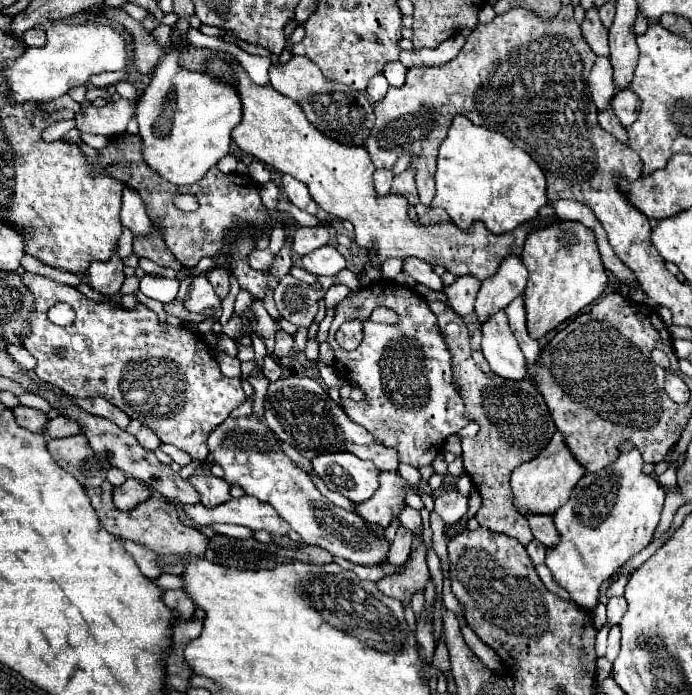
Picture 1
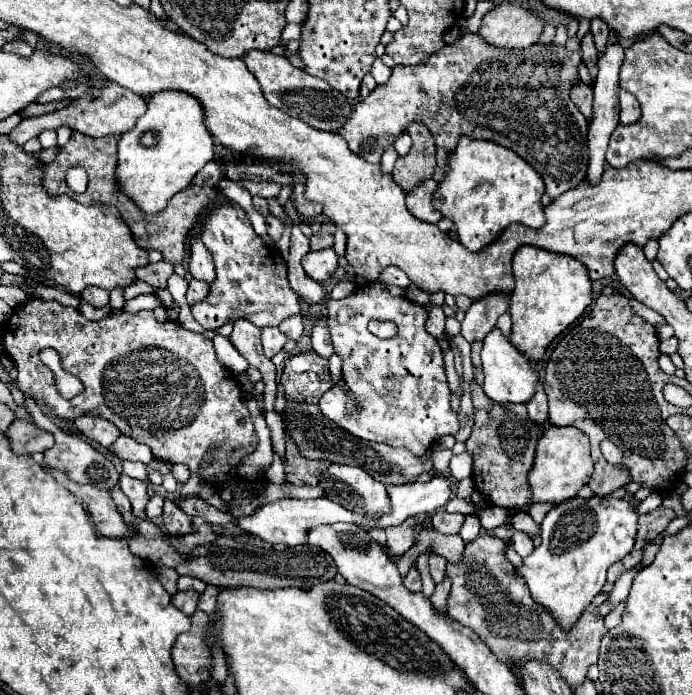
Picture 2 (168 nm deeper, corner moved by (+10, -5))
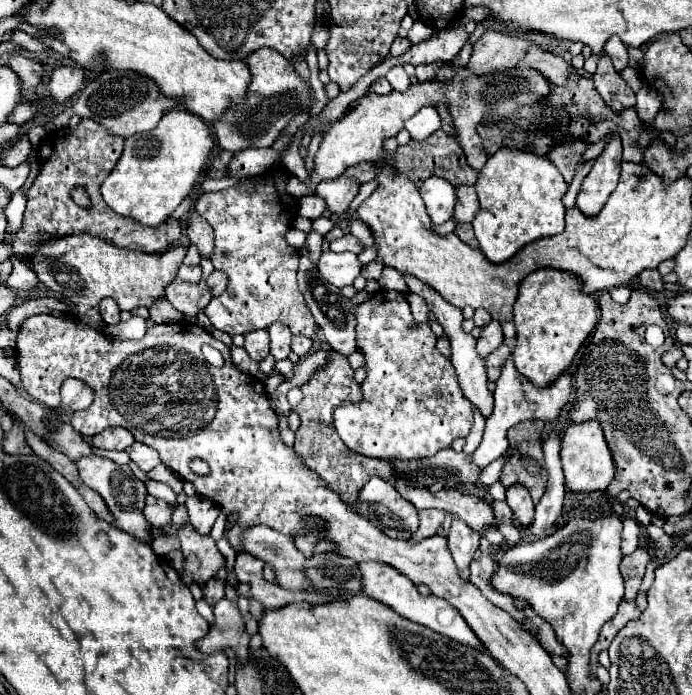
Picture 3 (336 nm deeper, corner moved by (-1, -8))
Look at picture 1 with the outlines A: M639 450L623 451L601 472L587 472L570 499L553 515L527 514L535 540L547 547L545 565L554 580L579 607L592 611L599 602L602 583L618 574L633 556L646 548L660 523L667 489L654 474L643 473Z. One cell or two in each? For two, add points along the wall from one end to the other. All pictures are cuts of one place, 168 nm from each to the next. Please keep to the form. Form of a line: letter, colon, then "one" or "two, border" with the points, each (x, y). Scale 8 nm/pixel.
A: two, border (553, 515), (552, 521), (558, 535), (558, 540), (547, 548)

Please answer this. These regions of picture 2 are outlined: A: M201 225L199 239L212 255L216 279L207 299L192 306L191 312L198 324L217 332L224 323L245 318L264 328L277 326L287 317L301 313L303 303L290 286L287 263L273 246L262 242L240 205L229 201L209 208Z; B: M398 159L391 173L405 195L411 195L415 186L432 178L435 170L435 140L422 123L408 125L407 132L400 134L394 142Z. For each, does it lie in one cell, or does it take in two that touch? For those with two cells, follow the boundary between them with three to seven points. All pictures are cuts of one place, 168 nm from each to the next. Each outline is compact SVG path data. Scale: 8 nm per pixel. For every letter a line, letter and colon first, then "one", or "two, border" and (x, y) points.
A: one
B: two, border (407, 132), (411, 141), (409, 151), (404, 156), (398, 158)

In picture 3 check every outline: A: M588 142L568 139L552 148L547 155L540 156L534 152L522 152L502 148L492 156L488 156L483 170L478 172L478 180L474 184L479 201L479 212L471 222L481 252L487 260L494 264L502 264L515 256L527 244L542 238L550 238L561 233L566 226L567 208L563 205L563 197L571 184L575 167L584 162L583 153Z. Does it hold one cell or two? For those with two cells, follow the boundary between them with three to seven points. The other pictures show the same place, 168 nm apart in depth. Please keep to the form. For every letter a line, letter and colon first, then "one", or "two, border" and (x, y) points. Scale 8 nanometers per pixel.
A: two, border (546, 155), (557, 170), (567, 185)

